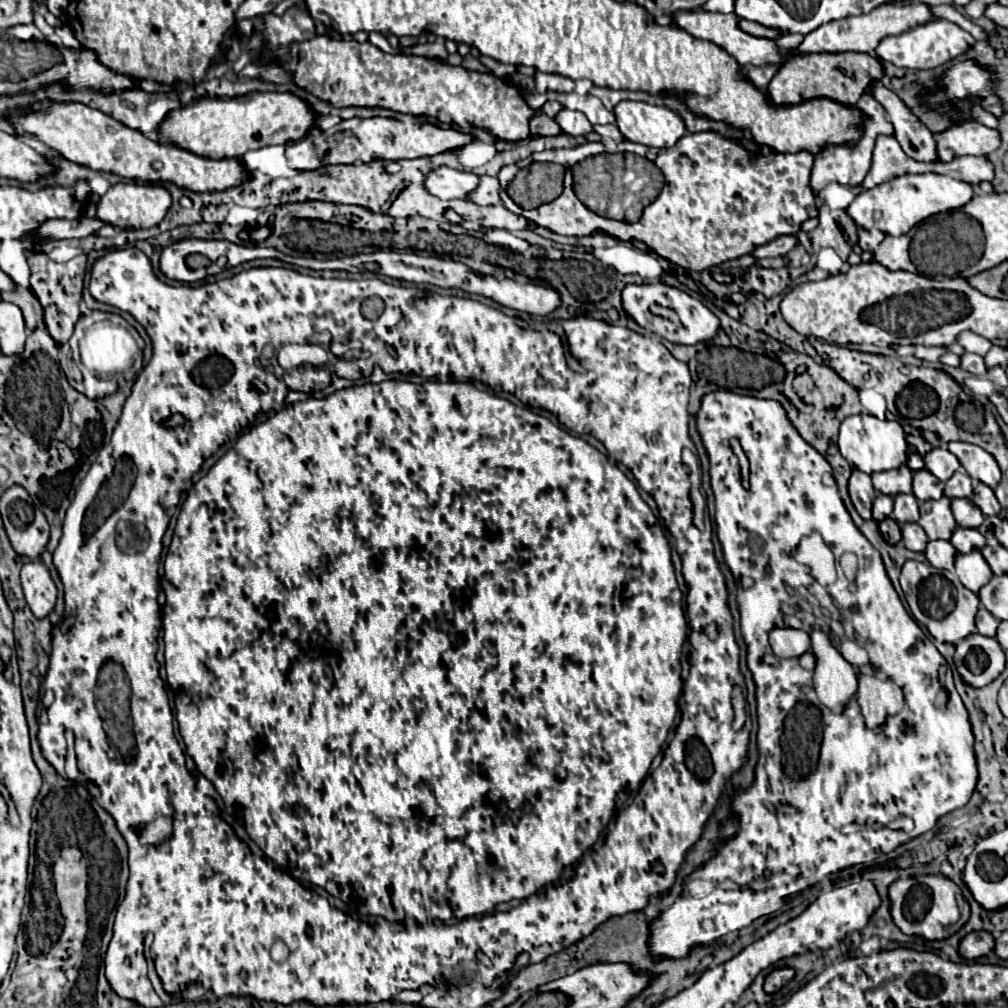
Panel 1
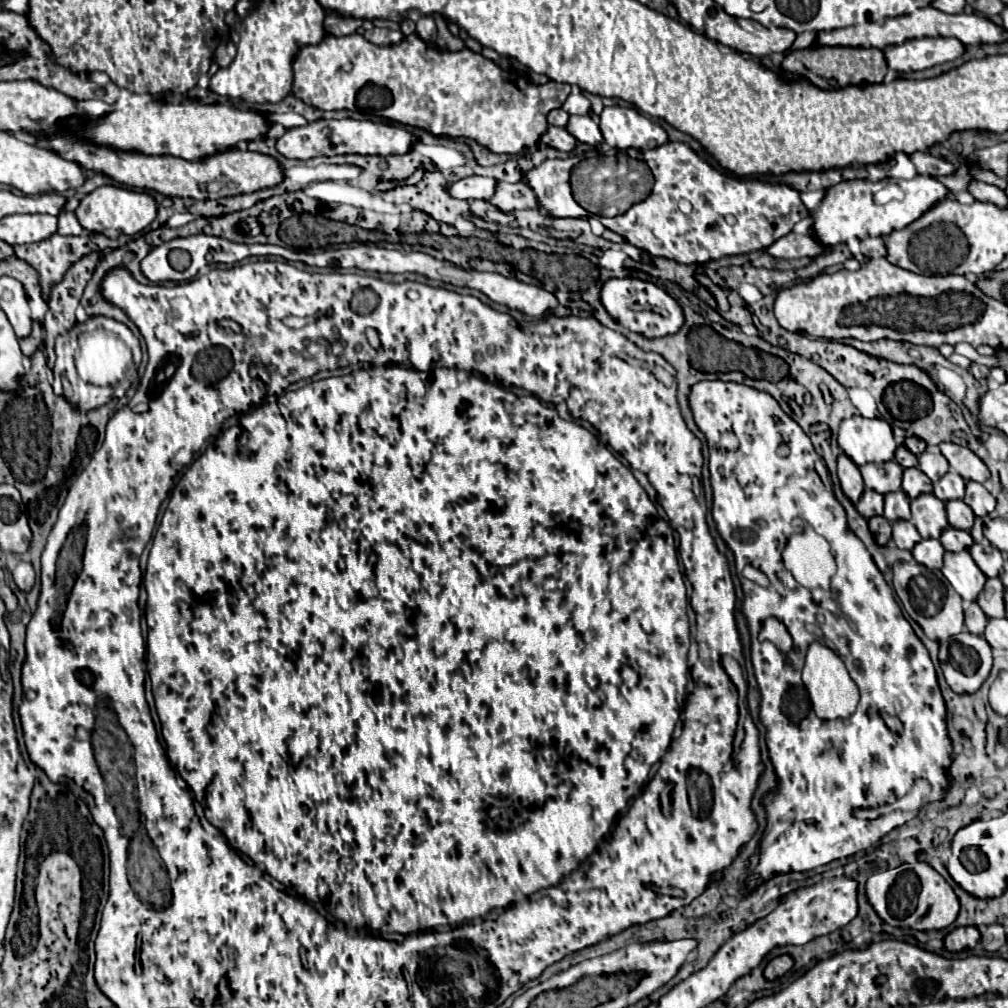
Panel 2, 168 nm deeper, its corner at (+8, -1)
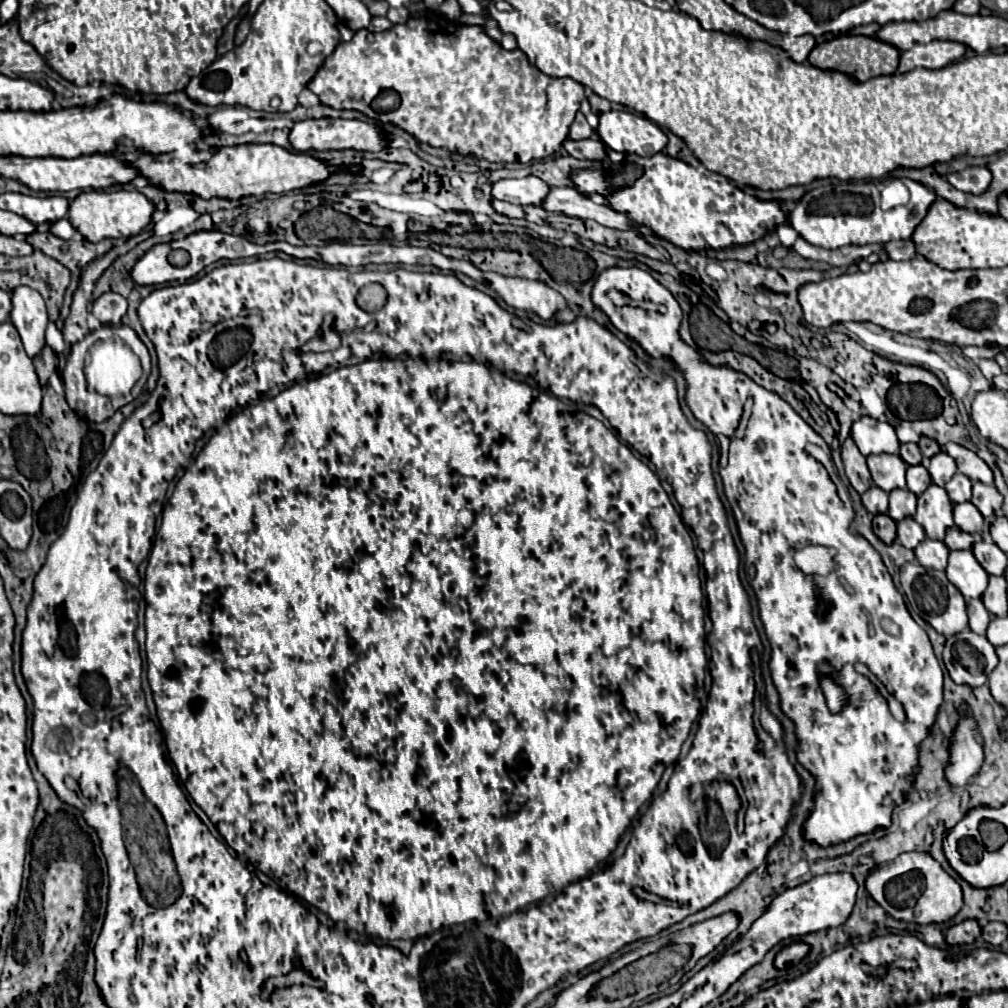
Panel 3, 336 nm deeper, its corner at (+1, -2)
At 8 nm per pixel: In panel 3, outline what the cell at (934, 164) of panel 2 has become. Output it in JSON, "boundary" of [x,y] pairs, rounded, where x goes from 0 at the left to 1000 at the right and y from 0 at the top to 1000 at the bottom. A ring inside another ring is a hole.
{"boundary":[[[964,165],[964,167],[958,167],[954,171],[942,171],[942,173],[938,173],[938,179],[946,187],[950,187],[954,190],[974,192],[980,187],[984,175],[982,175],[982,171],[976,165]]]}

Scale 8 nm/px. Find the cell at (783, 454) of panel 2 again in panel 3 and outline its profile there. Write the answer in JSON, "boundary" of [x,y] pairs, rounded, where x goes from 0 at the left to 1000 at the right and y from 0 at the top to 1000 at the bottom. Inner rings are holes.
{"boundary":[[[631,264],[599,268],[589,282],[587,298],[597,310],[601,310],[601,313],[613,327],[629,335],[645,353],[669,355],[669,359],[677,363],[677,369],[681,371],[683,379],[681,399],[687,411],[696,421],[700,421],[704,429],[726,435],[736,415],[738,399],[740,395],[746,395],[746,413],[742,419],[740,433],[736,437],[724,438],[724,454],[721,462],[713,466],[713,471],[720,494],[728,504],[728,514],[738,540],[739,560],[741,563],[750,562],[750,573],[746,575],[746,583],[750,587],[754,615],[758,619],[760,633],[766,643],[764,669],[774,688],[774,702],[790,720],[790,754],[810,774],[808,800],[802,813],[798,815],[796,831],[800,835],[808,835],[815,841],[821,841],[837,837],[853,827],[867,827],[873,821],[881,821],[879,812],[883,813],[883,806],[877,806],[881,802],[875,800],[875,792],[879,792],[887,784],[887,778],[897,768],[905,766],[905,760],[911,758],[911,740],[923,728],[923,722],[927,720],[931,702],[935,698],[935,663],[927,651],[921,629],[903,611],[897,593],[889,585],[885,571],[881,569],[873,550],[863,542],[863,538],[857,532],[843,526],[843,520],[847,516],[845,500],[833,496],[819,464],[800,448],[800,440],[819,442],[817,437],[772,391],[752,383],[740,371],[728,369],[724,365],[708,365],[696,359],[696,355],[692,355],[692,351],[688,351],[688,347],[685,347],[685,343],[681,343],[675,337],[674,325],[678,311],[674,301],[642,269]],[[607,286],[615,288],[627,298],[639,296],[649,302],[659,302],[663,308],[661,312],[655,312],[627,304],[613,306],[609,304],[609,300],[603,300],[601,294],[601,290]],[[800,540],[819,540],[827,544],[827,554],[833,563],[826,565],[819,572],[799,570],[791,563],[786,552],[792,544],[798,544]],[[818,599],[821,606],[815,610],[812,605],[815,605]],[[817,655],[821,655],[831,665],[831,669],[835,669],[835,681],[843,685],[843,700],[835,708],[823,708],[819,694],[815,692],[808,661]],[[849,657],[859,659],[869,669],[869,673],[879,681],[879,685],[897,700],[899,718],[893,718],[885,712],[877,690],[859,671],[847,665]],[[782,663],[788,663],[790,671],[784,673]]]}

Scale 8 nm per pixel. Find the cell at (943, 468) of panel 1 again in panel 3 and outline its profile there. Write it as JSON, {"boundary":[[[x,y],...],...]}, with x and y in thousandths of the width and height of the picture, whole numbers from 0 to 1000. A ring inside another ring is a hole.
{"boundary":[[[933,446],[929,452],[925,452],[921,456],[921,468],[929,482],[937,482],[946,472],[948,458],[946,458],[946,454],[940,452],[938,446]]]}

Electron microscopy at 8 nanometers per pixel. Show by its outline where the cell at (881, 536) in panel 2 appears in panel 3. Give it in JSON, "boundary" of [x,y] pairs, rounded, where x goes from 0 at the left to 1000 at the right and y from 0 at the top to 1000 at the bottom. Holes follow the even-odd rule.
{"boundary":[[[869,510],[867,512],[867,530],[879,538],[879,540],[885,540],[889,536],[889,518],[881,512],[881,510]]]}

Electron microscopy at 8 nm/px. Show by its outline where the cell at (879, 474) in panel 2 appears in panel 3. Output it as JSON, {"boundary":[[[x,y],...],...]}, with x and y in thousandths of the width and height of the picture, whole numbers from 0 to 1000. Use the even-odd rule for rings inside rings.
{"boundary":[[[871,450],[861,454],[861,464],[867,480],[877,488],[899,484],[899,458],[891,450]]]}

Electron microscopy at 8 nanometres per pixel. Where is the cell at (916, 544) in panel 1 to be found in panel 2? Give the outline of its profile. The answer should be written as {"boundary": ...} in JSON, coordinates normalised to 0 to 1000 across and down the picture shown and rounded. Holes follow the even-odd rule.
{"boundary":[[[886,517],[884,521],[886,521],[886,537],[892,545],[906,545],[914,537],[914,531],[906,519]]]}

